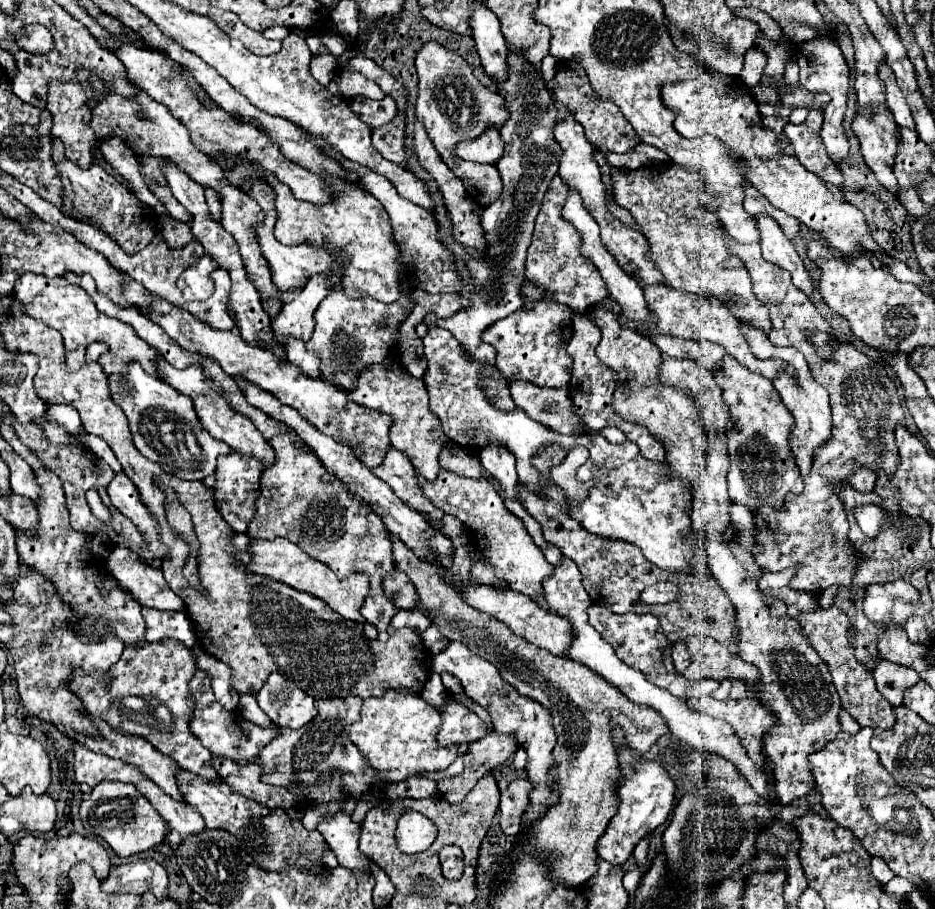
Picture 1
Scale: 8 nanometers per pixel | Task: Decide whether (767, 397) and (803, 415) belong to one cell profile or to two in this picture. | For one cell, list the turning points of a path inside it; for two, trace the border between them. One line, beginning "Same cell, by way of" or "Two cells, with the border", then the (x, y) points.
Two cells, with the border (772, 381), (784, 406), (789, 410), (791, 417), (794, 417), (795, 426), (791, 429), (788, 441), (791, 448), (791, 457), (794, 458), (799, 470)

